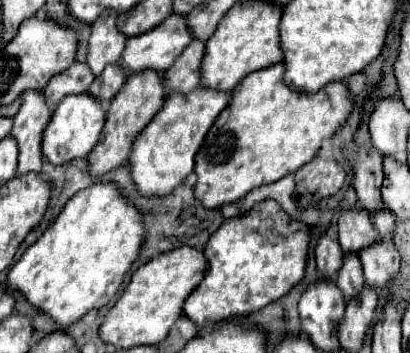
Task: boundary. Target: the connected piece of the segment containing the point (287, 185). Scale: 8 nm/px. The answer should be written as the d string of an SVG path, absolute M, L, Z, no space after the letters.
M286 175L286 177L282 177L280 181L276 181L276 183L272 183L272 185L268 185L268 187L260 187L260 189L256 189L256 191L250 191L246 197L244 197L244 203L242 203L242 209L240 209L240 213L244 213L250 205L254 207L258 201L262 201L262 199L276 199L292 217L300 217L302 215L302 211L300 209L296 209L296 203L292 201L292 193L294 193L294 189L296 189L296 177L294 175Z

